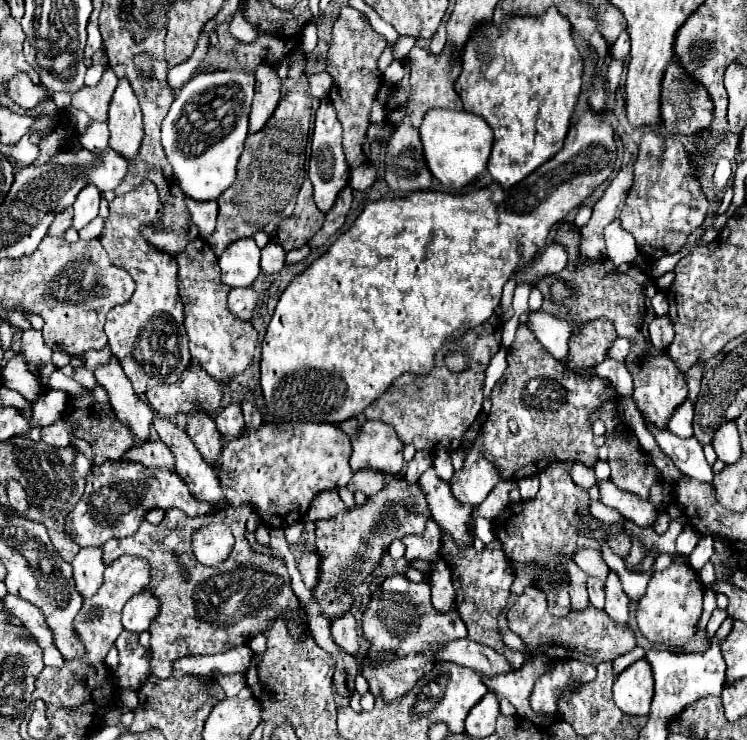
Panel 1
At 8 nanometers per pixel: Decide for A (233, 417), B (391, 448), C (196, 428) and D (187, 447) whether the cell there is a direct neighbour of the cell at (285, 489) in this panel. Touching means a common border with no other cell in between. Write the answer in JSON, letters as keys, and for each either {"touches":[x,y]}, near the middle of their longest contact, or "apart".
{"A":{"touches":[239,433]},"B":{"touches":[349,455]},"C":{"touches":[220,451]},"D":{"touches":[219,484]}}

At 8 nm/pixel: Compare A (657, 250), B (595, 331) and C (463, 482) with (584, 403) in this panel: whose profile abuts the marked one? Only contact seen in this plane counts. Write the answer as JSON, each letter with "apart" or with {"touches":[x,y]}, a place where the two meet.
{"A":"apart","B":{"touches":[576,374]},"C":{"touches":[487,459]}}

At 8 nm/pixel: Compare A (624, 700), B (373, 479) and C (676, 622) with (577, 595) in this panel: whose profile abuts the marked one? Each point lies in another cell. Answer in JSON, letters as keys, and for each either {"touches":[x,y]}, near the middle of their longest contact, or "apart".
{"A":"apart","B":"apart","C":"apart"}

